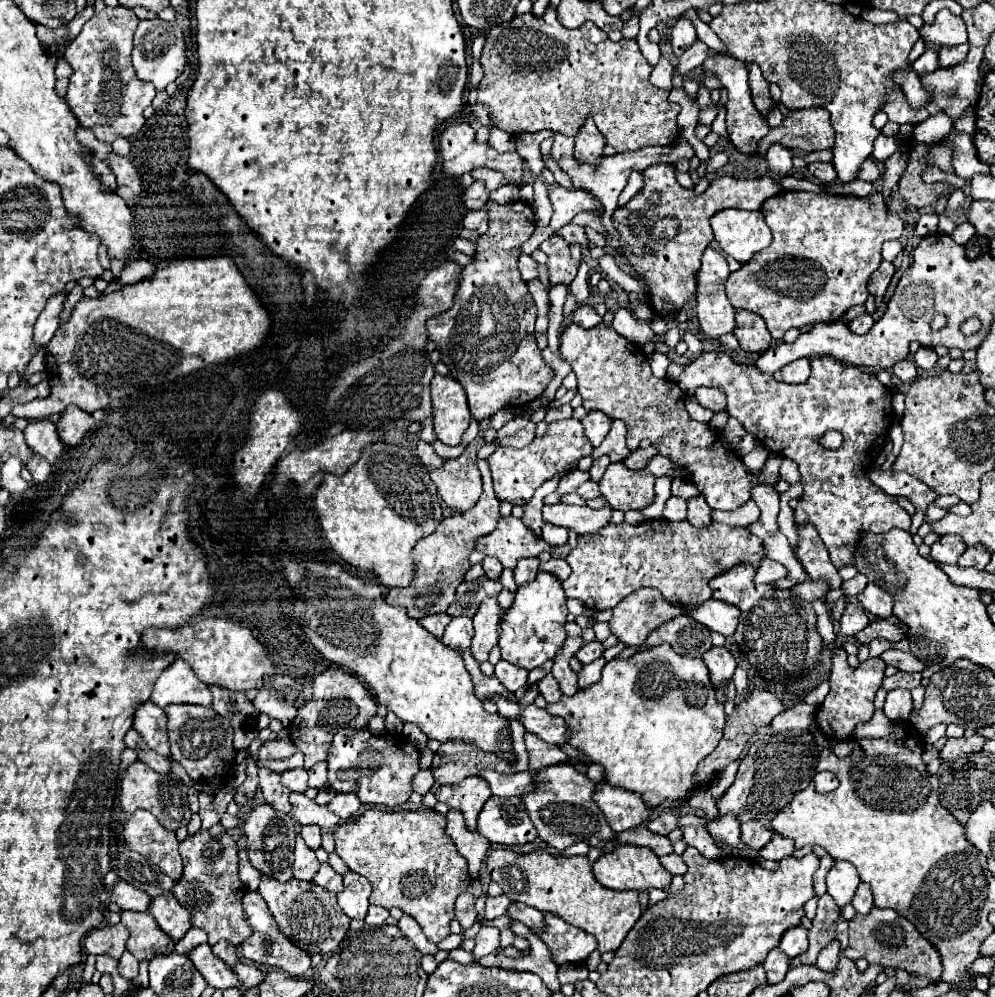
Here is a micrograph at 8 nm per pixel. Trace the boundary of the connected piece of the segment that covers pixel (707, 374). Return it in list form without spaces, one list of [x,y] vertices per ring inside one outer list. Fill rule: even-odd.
[[[706,351],[696,361],[686,365],[684,373],[678,379],[680,389],[692,397],[698,387],[718,387],[724,389],[728,395],[728,415],[736,417],[748,433],[752,433],[770,453],[792,459],[800,471],[800,483],[804,487],[802,497],[798,499],[798,507],[794,509],[794,517],[798,523],[814,523],[834,567],[846,567],[854,563],[856,543],[860,541],[862,533],[888,533],[890,529],[910,529],[910,515],[902,509],[896,499],[876,487],[870,477],[868,469],[874,465],[874,459],[882,451],[886,443],[886,435],[890,431],[890,423],[894,419],[894,411],[890,405],[890,397],[886,387],[870,373],[860,367],[836,361],[832,357],[816,357],[812,359],[812,375],[806,383],[788,385],[776,381],[772,375],[762,373],[754,365],[738,365],[730,359],[730,355],[722,351]],[[826,431],[842,431],[844,443],[840,449],[828,451],[818,443]]]

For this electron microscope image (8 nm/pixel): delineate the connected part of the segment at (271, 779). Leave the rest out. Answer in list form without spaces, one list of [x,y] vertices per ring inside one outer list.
[[[260,769],[258,777],[260,777],[262,797],[270,805],[276,805],[276,809],[288,813],[290,811],[290,807],[288,807],[288,793],[290,791],[280,783],[280,775],[278,773],[272,773],[270,769]]]

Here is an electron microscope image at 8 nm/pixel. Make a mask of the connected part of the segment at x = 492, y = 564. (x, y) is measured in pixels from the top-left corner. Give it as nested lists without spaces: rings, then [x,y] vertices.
[[[486,557],[484,561],[482,561],[482,567],[484,567],[484,571],[486,571],[486,577],[488,579],[492,579],[492,581],[498,581],[500,579],[500,573],[502,573],[502,563],[496,559],[496,557]]]

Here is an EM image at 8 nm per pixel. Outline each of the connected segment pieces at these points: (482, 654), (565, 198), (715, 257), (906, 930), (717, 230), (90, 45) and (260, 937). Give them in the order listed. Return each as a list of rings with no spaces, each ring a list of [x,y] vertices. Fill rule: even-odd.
[[[488,597],[480,603],[476,615],[472,617],[476,635],[472,639],[472,655],[478,663],[486,661],[490,649],[498,643],[498,623],[500,623],[500,605],[496,597]]]
[[[554,185],[550,187],[550,203],[554,207],[554,215],[550,219],[550,227],[554,231],[558,231],[560,227],[568,225],[576,213],[580,211],[596,211],[596,205],[600,205],[600,201],[584,191],[584,189],[576,189],[576,191],[568,191],[560,185]]]
[[[708,247],[702,255],[702,267],[698,271],[698,321],[708,337],[720,337],[732,333],[736,323],[736,309],[730,305],[724,283],[730,275],[726,259]]]
[[[874,907],[868,915],[858,913],[856,919],[850,921],[850,945],[844,955],[848,955],[852,961],[862,957],[868,963],[878,963],[882,967],[900,967],[912,975],[940,981],[942,963],[936,947],[932,947],[932,943],[928,943],[908,919],[892,909]]]
[[[724,209],[712,219],[714,239],[724,255],[734,257],[738,263],[748,263],[756,253],[772,243],[772,233],[764,223],[762,211]]]
[[[106,7],[104,11],[96,13],[80,31],[80,35],[66,45],[64,59],[72,65],[74,73],[70,77],[68,85],[68,95],[66,101],[72,109],[72,113],[78,117],[78,121],[92,129],[98,141],[112,143],[118,137],[130,137],[138,133],[144,125],[144,115],[142,111],[152,103],[156,89],[150,83],[144,83],[136,77],[136,71],[132,67],[132,35],[136,31],[138,17],[134,15],[132,9],[128,7]]]
[[[248,891],[248,893],[244,895],[244,913],[246,913],[246,919],[248,919],[250,927],[252,927],[252,937],[248,937],[248,939],[240,945],[244,959],[254,961],[254,963],[258,963],[258,965],[280,967],[280,969],[284,969],[288,975],[304,975],[304,973],[312,967],[310,953],[302,951],[302,949],[296,947],[296,945],[292,945],[292,943],[282,935],[282,931],[278,929],[274,917],[272,917],[270,911],[268,911],[266,901],[264,901],[258,893]]]

